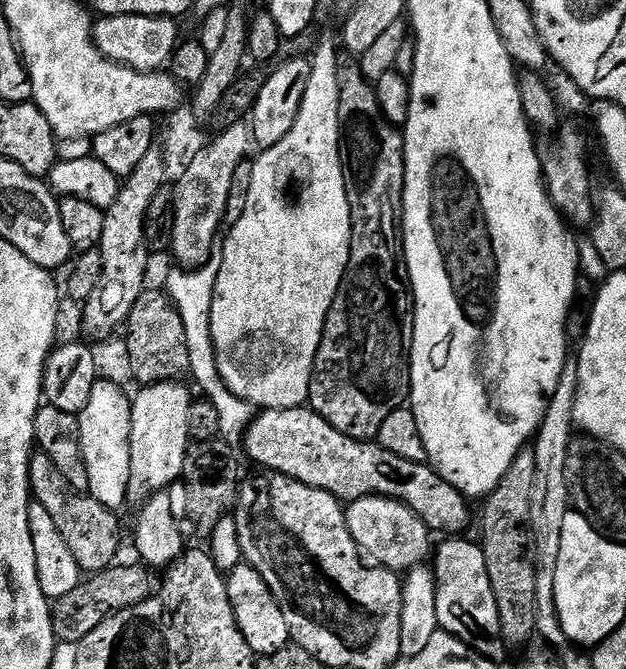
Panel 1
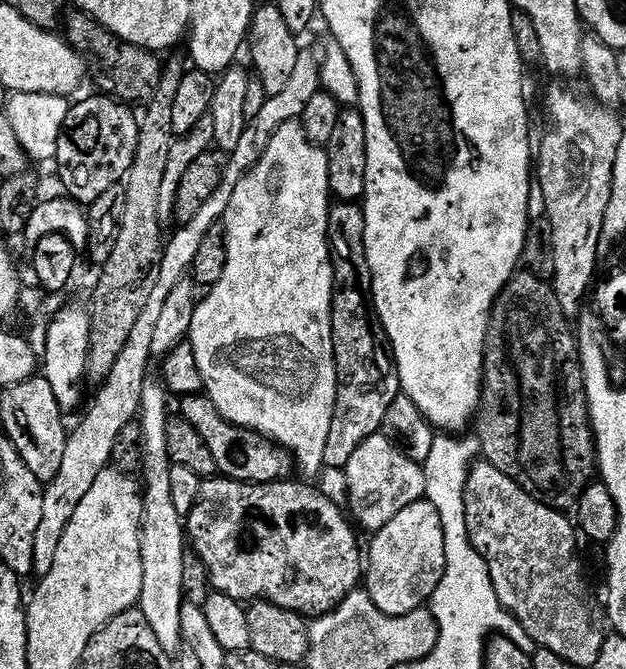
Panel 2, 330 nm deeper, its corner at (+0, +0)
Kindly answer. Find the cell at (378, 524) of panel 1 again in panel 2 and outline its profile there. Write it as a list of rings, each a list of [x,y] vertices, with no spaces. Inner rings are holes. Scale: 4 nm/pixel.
[[[383,434],[366,438],[366,442],[362,442],[362,446],[358,446],[358,450],[354,450],[350,462],[342,469],[342,476],[348,479],[348,504],[352,507],[351,519],[357,525],[360,523],[368,534],[382,530],[382,526],[386,526],[386,522],[390,522],[390,518],[394,518],[394,514],[402,514],[402,510],[406,510],[406,506],[425,499],[426,478],[423,467],[410,458],[406,458],[406,454],[402,454],[402,450],[398,450],[398,446],[394,446],[394,442],[390,442]]]

